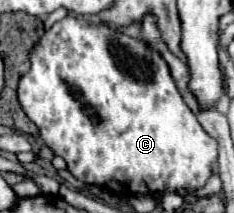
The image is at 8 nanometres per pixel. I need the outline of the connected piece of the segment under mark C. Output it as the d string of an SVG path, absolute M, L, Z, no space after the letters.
M65 17L65 19L57 21L49 31L45 31L41 41L37 43L35 51L31 53L31 69L19 79L17 93L19 93L19 103L21 103L23 111L37 125L43 143L55 155L63 157L65 163L67 163L67 169L71 171L71 175L75 179L83 181L83 183L107 187L109 191L123 193L123 195L175 193L179 189L195 191L195 189L201 189L207 183L207 179L213 175L213 171L217 167L217 141L201 127L201 123L197 121L193 111L181 99L181 93L177 91L177 87L173 83L173 77L169 75L169 67L165 67L165 61L161 59L161 55L157 55L157 51L153 51L151 47L145 47L145 43L137 43L135 37L131 37L127 33L119 33L119 31L107 27L107 23L103 23L103 21Z

